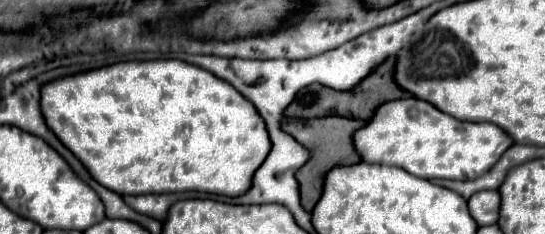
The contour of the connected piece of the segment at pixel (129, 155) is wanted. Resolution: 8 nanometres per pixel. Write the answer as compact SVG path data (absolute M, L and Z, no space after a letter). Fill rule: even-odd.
M179 59L125 61L53 79L41 87L39 109L47 127L85 165L89 175L119 195L191 189L237 197L247 191L251 171L263 163L271 145L263 119L255 115L251 103L229 83Z

